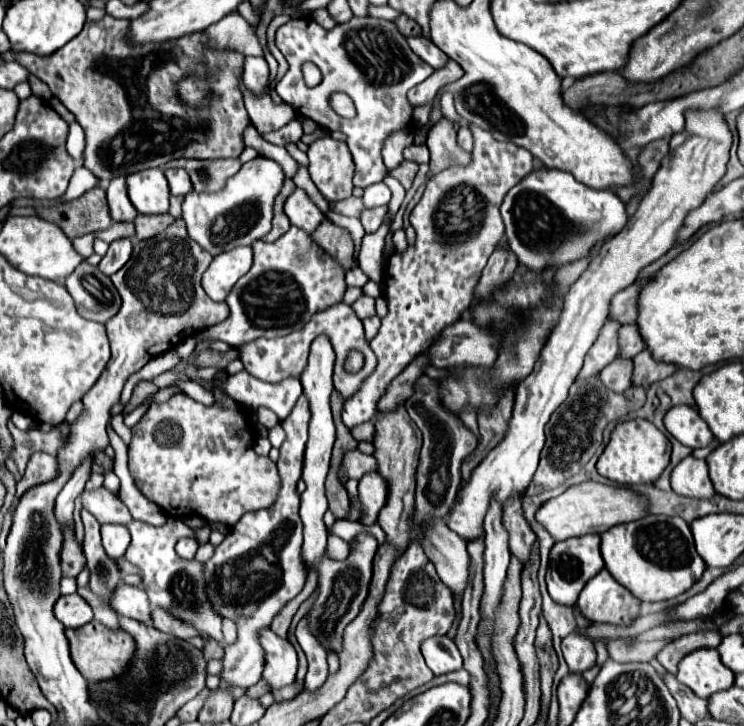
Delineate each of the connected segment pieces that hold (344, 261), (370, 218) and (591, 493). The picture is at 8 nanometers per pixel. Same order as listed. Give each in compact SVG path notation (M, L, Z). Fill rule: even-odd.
M324 220L322 226L318 226L318 230L312 234L312 240L320 248L324 248L342 266L344 272L348 272L352 268L354 244L352 244L348 230L334 226L330 220Z
M372 208L372 210L366 210L362 212L362 226L366 232L376 232L384 220L384 214L386 214L386 208Z
M586 480L578 486L570 486L564 494L540 506L538 522L546 526L546 530L552 534L554 540L566 540L570 536L584 536L584 534L602 534L612 526L634 522L646 516L648 514L646 500L648 498L640 496L638 492L630 488L618 488L618 486L608 486L608 484Z

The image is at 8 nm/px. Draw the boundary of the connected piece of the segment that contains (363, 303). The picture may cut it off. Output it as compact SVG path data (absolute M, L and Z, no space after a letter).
M362 296L358 302L354 302L354 304L352 304L352 308L354 308L354 312L356 312L356 316L358 316L360 320L370 318L370 316L374 316L374 314L376 314L374 298L370 298L370 296Z

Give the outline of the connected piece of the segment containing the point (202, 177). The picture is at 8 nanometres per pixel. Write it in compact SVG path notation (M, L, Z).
M226 158L226 160L178 160L178 162L168 162L164 168L170 166L182 166L188 170L194 190L198 192L220 192L226 186L226 180L234 176L240 168L242 162L238 158Z

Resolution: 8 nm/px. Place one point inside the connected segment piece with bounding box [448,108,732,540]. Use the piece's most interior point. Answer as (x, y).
(697, 158)

